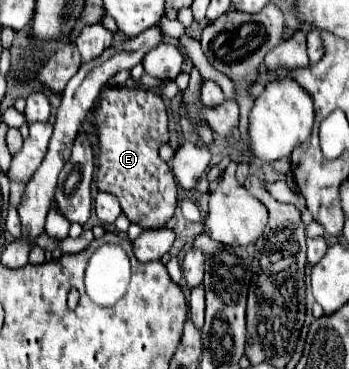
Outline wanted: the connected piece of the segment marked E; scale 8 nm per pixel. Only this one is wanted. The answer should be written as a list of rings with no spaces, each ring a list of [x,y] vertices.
[[[117,86],[111,90],[103,92],[103,98],[97,108],[97,116],[93,120],[97,124],[97,136],[101,144],[101,154],[99,154],[99,170],[97,170],[97,188],[101,192],[115,194],[125,216],[131,222],[141,224],[143,228],[163,228],[167,220],[173,216],[177,208],[177,196],[179,196],[179,186],[175,182],[175,176],[167,162],[159,158],[159,146],[169,140],[169,130],[167,130],[167,108],[161,100],[159,94],[147,88],[139,86]]]

